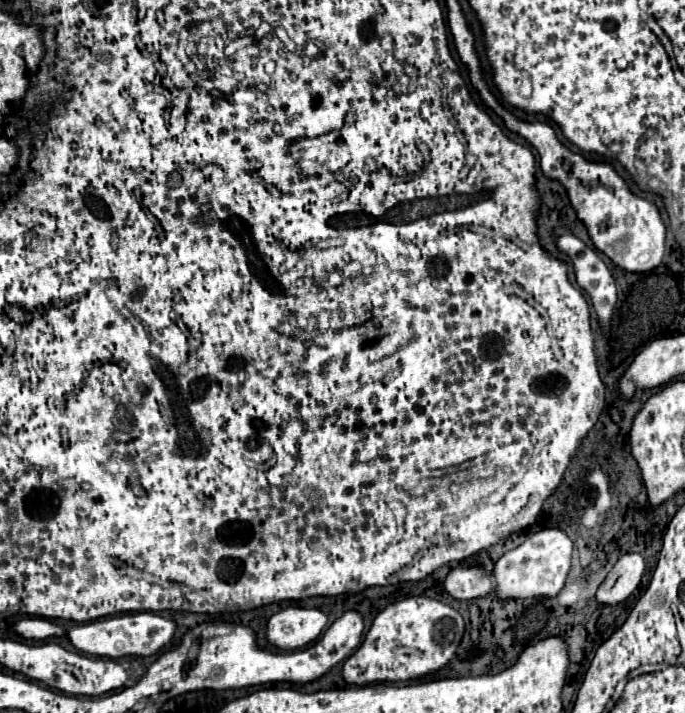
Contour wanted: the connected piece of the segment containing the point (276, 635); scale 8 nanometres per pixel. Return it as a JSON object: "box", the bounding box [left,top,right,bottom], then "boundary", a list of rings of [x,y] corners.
{"box":[267,607,327,651],"boundary":[[[287,607],[269,619],[267,637],[275,647],[291,651],[315,641],[325,625],[327,615],[319,609]]]}

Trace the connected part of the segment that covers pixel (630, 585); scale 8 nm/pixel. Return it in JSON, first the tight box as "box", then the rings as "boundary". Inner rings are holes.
{"box":[601,553,645,603],"boundary":[[[625,553],[619,557],[619,561],[613,565],[613,569],[607,573],[605,581],[601,583],[601,593],[609,593],[611,603],[621,603],[627,599],[637,585],[641,583],[645,571],[645,559],[639,553]]]}

